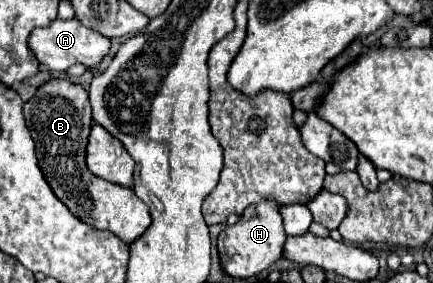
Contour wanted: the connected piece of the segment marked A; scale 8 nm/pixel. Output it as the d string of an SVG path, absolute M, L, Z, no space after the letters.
M56 18L50 26L32 30L30 40L28 40L28 48L30 48L32 56L38 58L40 66L44 66L50 72L64 72L76 62L82 62L88 68L96 66L106 56L106 52L110 48L110 40L106 36L102 36L100 32L80 24L76 18L72 18L72 20Z

